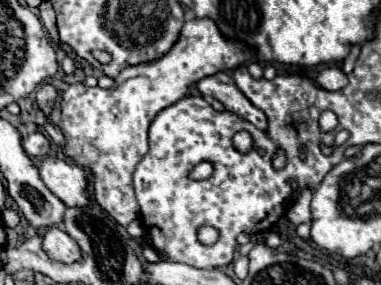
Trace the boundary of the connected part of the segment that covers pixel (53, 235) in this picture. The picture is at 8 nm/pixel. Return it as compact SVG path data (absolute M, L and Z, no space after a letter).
M50 228L44 234L44 252L58 262L66 262L72 264L82 256L82 250L78 246L78 242L64 232L62 228Z

